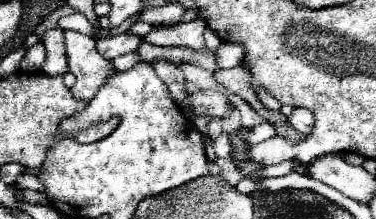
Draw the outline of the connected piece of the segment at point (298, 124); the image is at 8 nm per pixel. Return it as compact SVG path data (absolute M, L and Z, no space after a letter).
M295 108L293 114L289 116L289 124L301 134L309 134L311 128L313 128L313 122L315 122L313 114L309 110L305 110L305 108Z

